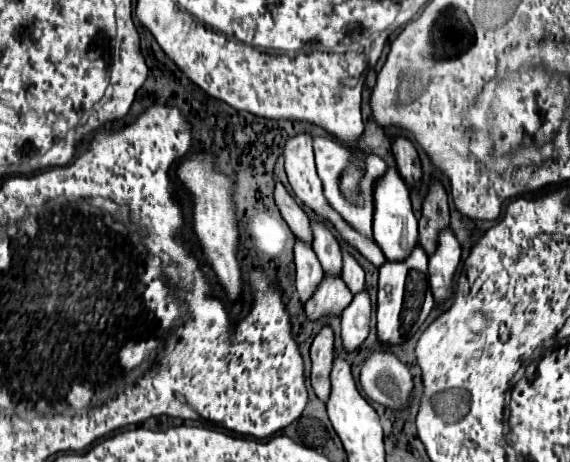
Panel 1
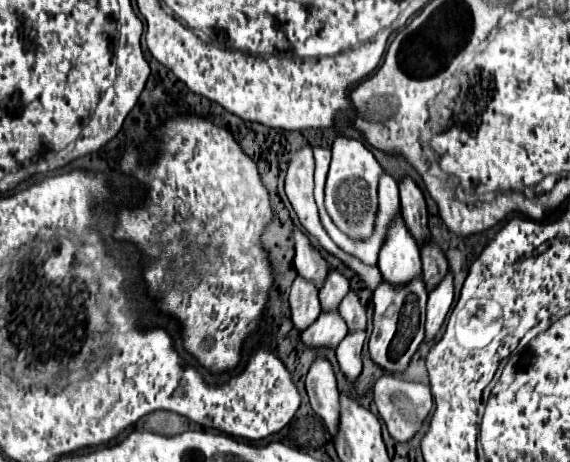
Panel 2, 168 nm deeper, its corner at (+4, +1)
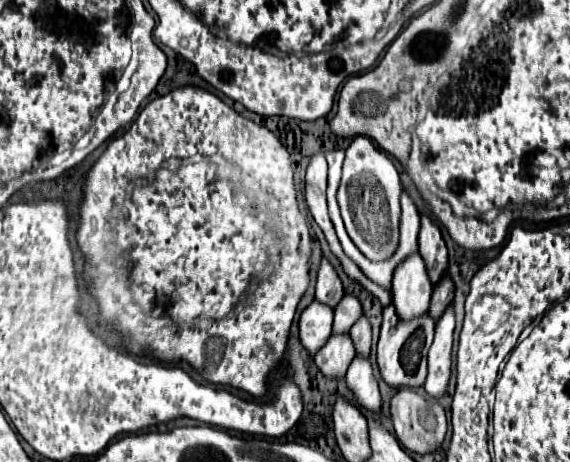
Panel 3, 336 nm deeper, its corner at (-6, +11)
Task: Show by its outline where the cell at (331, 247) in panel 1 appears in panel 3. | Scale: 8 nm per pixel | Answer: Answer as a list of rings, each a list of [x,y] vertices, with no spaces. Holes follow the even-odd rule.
[[[346,294],[334,310],[334,332],[336,334],[342,334],[342,332],[348,334],[350,328],[358,322],[358,316],[362,316],[360,302],[354,296]]]

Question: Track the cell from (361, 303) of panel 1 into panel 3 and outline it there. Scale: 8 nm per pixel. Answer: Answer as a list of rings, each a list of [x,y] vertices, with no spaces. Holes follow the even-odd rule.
[[[356,356],[352,360],[352,364],[346,372],[346,384],[362,408],[366,408],[374,414],[382,414],[382,398],[380,398],[380,390],[374,380],[368,358]]]

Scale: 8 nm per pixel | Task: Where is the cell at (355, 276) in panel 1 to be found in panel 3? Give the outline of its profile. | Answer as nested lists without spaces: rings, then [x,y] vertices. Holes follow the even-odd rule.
[[[362,316],[354,328],[350,330],[350,338],[354,340],[354,348],[358,356],[368,356],[370,354],[370,340],[372,340],[372,330],[370,324],[366,320],[366,316]]]

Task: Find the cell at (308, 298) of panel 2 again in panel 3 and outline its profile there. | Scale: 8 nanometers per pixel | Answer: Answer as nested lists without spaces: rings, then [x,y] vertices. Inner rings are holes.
[[[314,300],[300,316],[300,342],[308,350],[310,358],[326,344],[332,334],[332,310],[326,304]]]

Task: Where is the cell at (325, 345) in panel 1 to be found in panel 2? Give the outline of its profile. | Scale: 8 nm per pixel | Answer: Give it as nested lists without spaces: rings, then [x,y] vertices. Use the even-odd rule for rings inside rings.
[[[326,356],[314,358],[306,376],[306,392],[312,410],[326,422],[330,434],[334,434],[338,428],[338,386]]]

